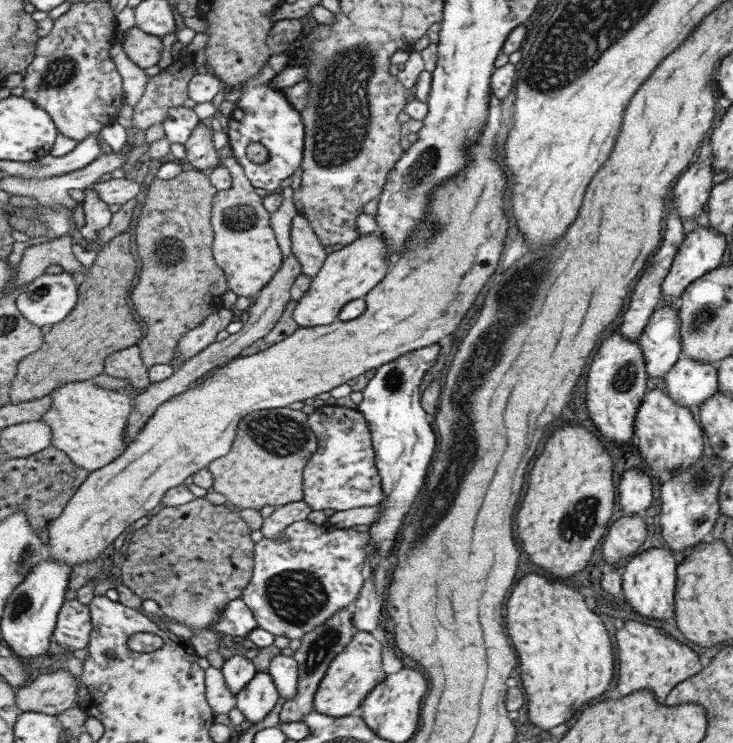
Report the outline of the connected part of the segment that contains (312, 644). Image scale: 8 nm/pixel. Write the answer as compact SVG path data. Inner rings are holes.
M343 607L334 612L327 620L318 624L312 631L306 632L300 638L300 646L294 651L292 657L297 663L297 686L295 696L285 700L279 712L279 724L287 722L301 722L303 716L309 716L312 712L312 700L317 690L319 681L331 662L331 659L343 650L343 647L351 640L355 628L352 623L352 614L349 607Z

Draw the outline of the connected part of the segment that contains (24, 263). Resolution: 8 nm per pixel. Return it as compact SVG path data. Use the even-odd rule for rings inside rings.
M69 237L55 238L44 241L42 244L27 246L21 256L21 262L15 269L11 284L1 292L1 295L9 290L19 289L31 280L42 276L45 268L51 264L60 266L65 274L84 275L86 273L85 269L73 257L73 253L69 248L69 240Z

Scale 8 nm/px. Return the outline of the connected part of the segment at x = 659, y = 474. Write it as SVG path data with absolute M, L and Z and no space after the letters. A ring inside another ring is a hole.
M661 389L647 391L634 416L633 446L645 464L645 472L663 483L665 480L689 468L703 452L702 428L695 423L685 406L675 404Z

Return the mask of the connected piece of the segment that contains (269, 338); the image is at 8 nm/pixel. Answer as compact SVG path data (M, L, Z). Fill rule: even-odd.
M290 299L285 305L283 313L281 314L279 320L273 325L273 328L247 346L243 350L239 351L239 356L252 355L261 350L267 349L269 346L281 341L282 339L292 334L299 327L298 324L293 321L293 308L295 308L297 301Z

